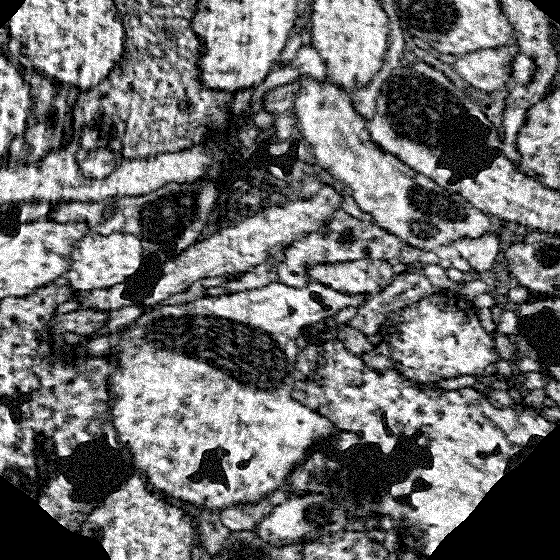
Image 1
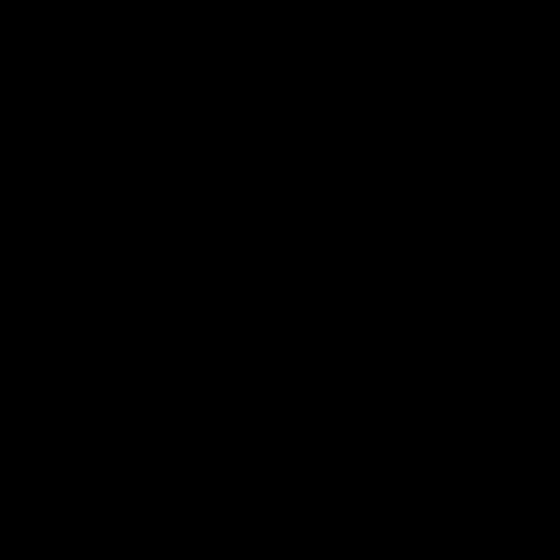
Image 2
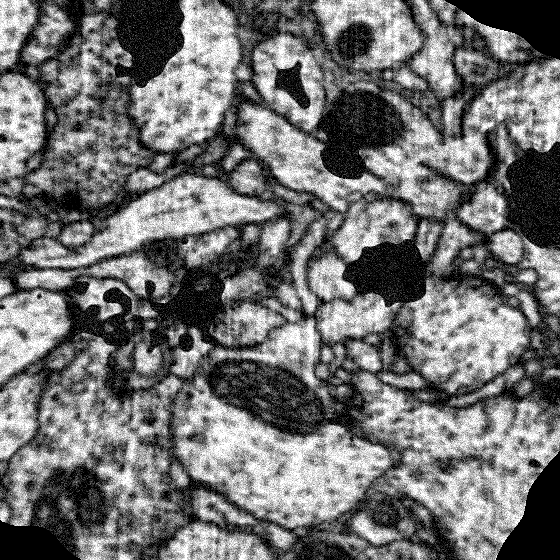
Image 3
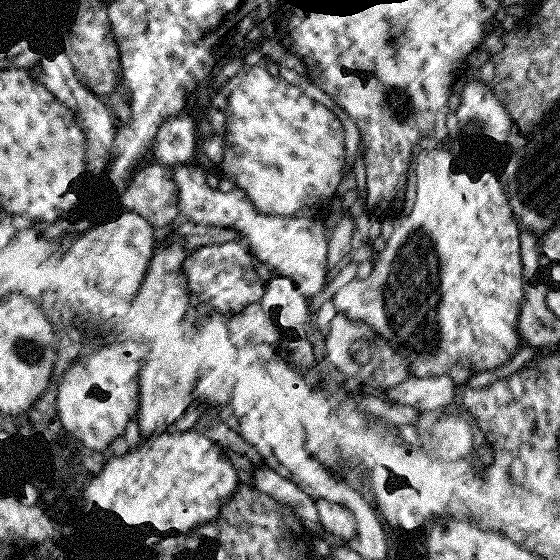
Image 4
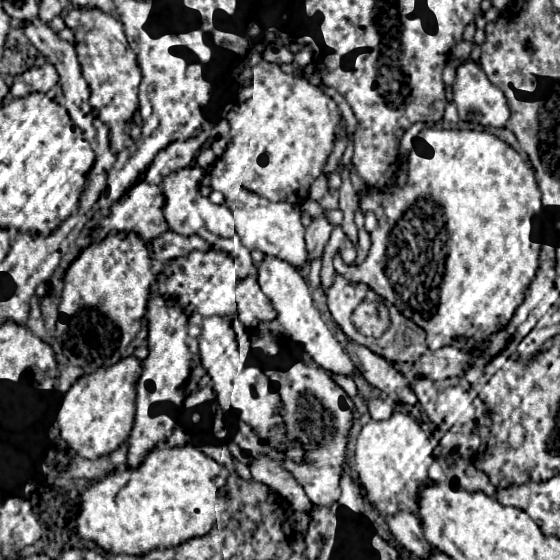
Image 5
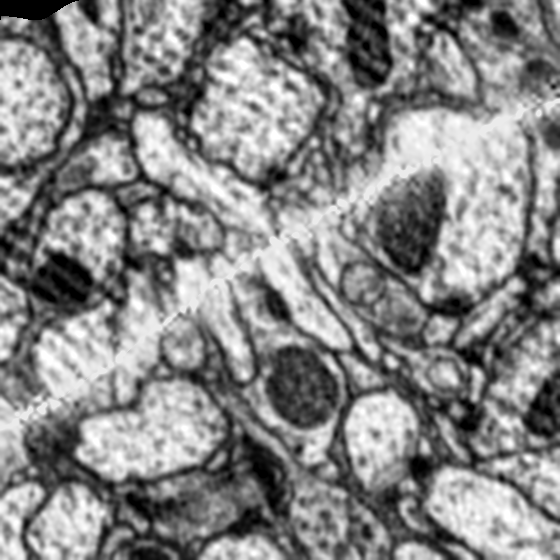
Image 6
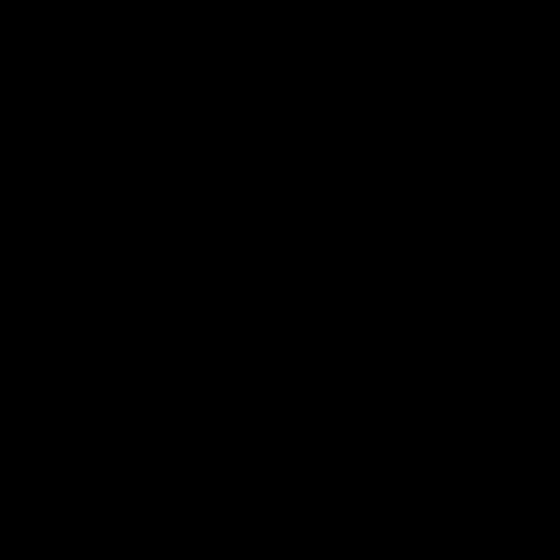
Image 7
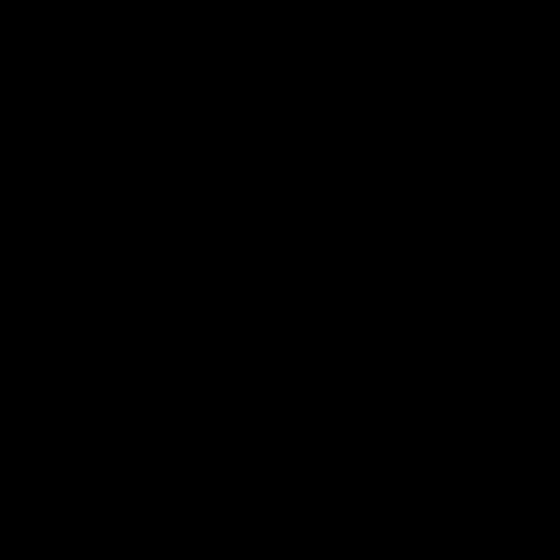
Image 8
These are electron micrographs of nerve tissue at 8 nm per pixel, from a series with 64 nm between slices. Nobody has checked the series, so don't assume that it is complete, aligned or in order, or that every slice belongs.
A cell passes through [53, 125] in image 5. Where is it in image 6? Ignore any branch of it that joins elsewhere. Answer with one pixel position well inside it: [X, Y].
[7, 103]

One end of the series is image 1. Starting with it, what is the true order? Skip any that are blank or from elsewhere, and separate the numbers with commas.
1, 3, 4, 5, 6

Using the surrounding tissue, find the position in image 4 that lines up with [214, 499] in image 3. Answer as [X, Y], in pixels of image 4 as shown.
[531, 311]

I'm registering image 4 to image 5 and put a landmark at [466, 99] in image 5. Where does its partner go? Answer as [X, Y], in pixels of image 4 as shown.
[465, 113]

